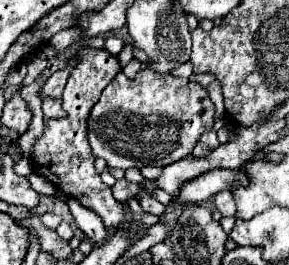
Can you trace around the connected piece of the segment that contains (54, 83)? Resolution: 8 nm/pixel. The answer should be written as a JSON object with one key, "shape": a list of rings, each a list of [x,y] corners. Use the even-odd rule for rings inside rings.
{"shape":[[[71,60],[65,70],[55,72],[53,76],[49,76],[49,78],[45,80],[45,84],[41,86],[41,92],[39,92],[39,98],[41,98],[41,100],[45,100],[45,98],[59,98],[59,96],[61,96],[61,92],[63,92],[63,88],[65,88],[65,82],[67,82],[67,78],[69,78],[69,72],[71,72],[73,64],[75,64],[75,62]]]}

